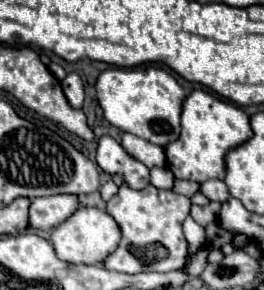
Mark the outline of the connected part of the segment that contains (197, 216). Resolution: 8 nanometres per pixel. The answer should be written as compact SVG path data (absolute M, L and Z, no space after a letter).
M211 201L209 205L201 207L201 205L193 205L191 207L191 217L199 223L199 225L209 225L213 221L219 219L219 209L221 209L221 203L219 201Z

